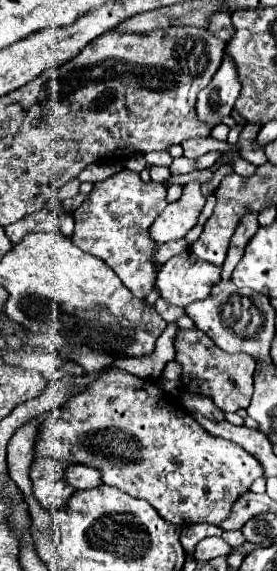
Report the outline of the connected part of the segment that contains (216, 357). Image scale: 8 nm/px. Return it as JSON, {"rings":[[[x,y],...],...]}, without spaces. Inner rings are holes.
{"rings":[[[193,328],[193,330],[179,330],[175,338],[177,356],[175,360],[183,366],[183,378],[181,388],[185,392],[197,392],[213,396],[215,404],[223,412],[237,412],[239,408],[245,408],[247,402],[251,402],[253,394],[253,372],[255,372],[255,360],[245,354],[227,354],[205,332]]]}

